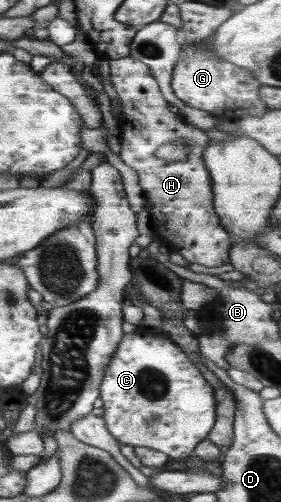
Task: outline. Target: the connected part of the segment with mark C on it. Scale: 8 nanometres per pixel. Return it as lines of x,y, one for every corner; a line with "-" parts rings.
140,325
133,332
124,333
119,341
105,369
99,392
107,430
121,445
147,446
178,461
194,454
195,447
206,440
216,421
214,388
205,380
199,368
177,343
170,338
157,337
154,331

